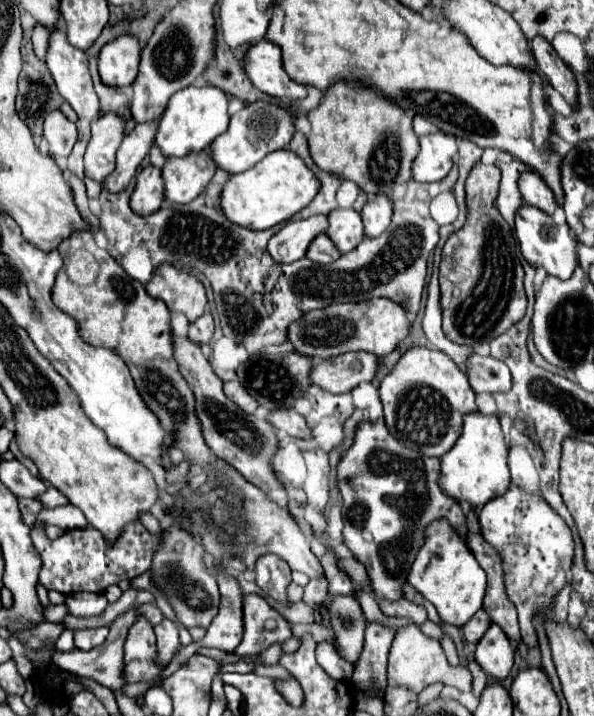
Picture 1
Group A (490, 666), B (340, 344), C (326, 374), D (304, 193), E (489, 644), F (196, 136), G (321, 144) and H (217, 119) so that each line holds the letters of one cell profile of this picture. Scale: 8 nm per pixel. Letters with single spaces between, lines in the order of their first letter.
A E
B
C
D
F H
G

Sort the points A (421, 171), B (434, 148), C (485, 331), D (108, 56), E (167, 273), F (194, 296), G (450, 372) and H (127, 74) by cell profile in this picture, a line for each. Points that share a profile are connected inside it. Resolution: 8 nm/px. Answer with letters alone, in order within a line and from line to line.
A B
C
D H
E F
G

